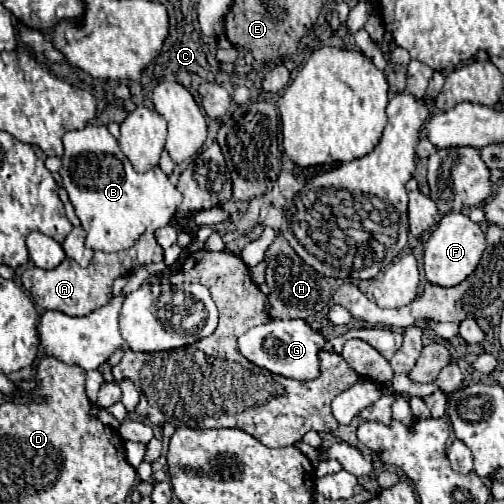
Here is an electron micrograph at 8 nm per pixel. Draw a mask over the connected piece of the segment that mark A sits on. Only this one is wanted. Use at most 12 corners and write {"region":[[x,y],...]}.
{"region":[[156,236],[130,250],[96,252],[86,268],[66,258],[32,266],[22,284],[40,308],[86,316],[112,282],[164,260]]}

